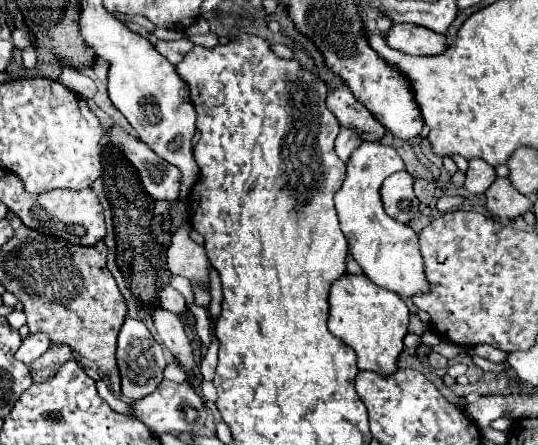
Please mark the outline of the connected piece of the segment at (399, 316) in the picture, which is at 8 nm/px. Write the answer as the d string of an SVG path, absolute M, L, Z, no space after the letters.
M344 273L328 293L330 303L330 317L328 329L350 345L358 355L358 369L378 371L382 375L394 373L398 355L402 351L402 339L408 327L408 307L406 303L392 291L380 289L374 285L366 275L352 275Z

